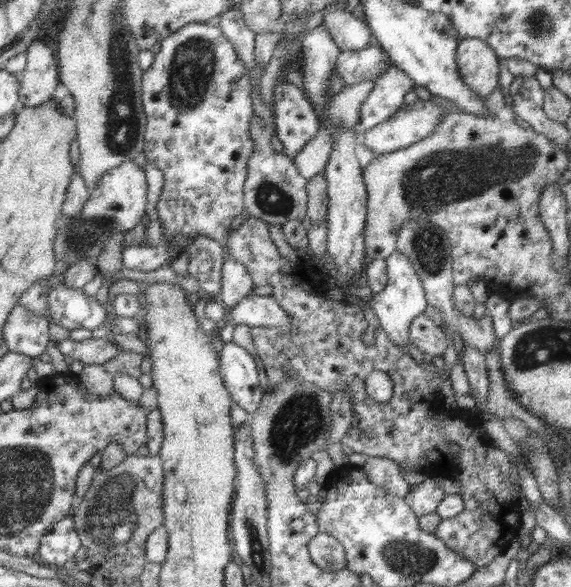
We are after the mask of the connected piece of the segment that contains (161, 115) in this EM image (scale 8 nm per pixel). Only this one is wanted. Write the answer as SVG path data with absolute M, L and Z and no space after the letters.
M194 22L162 40L153 66L145 71L142 82L148 123L143 153L150 163L154 163L164 173L163 187L155 207L165 229L164 237L173 238L175 233L182 233L187 238L207 235L223 245L224 289L218 299L225 305L226 313L230 315L228 322L232 323L232 311L256 286L246 265L235 260L226 250L234 219L247 212L245 183L249 174L249 159L254 150L258 150L255 149L255 141L251 136L254 115L254 100L251 95L255 87L252 87L249 69L239 58L237 48L216 22Z

